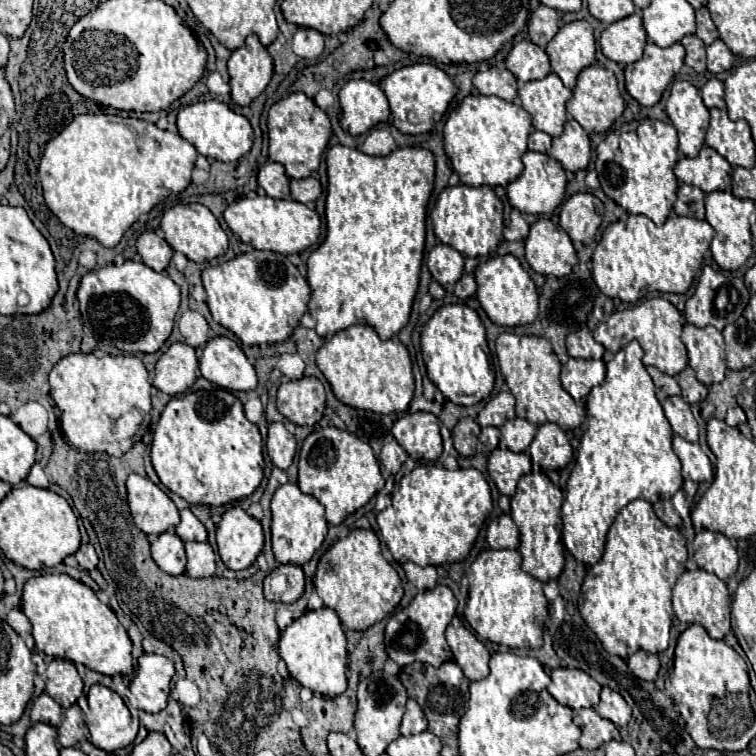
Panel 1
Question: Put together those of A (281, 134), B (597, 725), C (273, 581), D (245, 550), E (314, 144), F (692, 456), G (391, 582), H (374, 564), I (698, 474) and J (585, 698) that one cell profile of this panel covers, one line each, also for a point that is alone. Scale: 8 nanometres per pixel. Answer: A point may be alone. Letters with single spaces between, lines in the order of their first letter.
A E
B
C
D
F I
G H
J

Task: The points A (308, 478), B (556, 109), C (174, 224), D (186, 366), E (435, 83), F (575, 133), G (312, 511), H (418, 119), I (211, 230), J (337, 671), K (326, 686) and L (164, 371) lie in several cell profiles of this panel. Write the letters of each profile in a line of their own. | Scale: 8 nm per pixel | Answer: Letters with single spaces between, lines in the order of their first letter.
A
B
C I
D L
E H
F
G
J K

